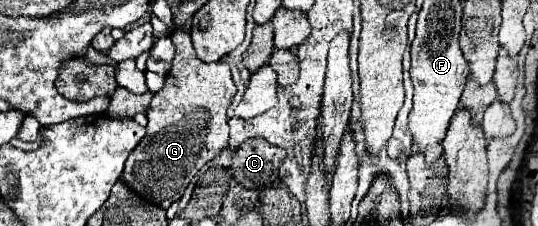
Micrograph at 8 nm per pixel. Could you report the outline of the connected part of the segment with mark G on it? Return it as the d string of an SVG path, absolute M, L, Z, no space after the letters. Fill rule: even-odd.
M182 28L172 32L176 56L166 74L166 84L148 106L146 136L130 152L122 180L144 200L168 208L180 200L194 174L228 146L226 110L236 94L236 84L226 62L202 62L194 54L190 34Z

